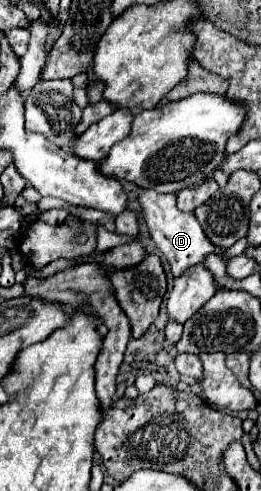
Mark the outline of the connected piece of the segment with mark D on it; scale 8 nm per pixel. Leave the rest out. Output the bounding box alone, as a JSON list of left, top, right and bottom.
[138,188,214,276]

